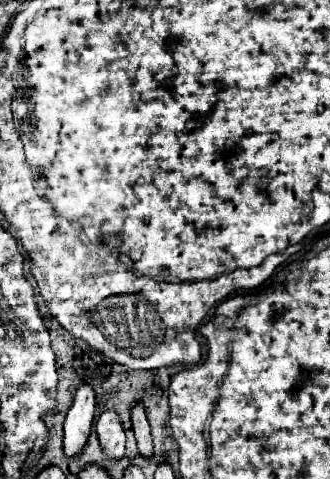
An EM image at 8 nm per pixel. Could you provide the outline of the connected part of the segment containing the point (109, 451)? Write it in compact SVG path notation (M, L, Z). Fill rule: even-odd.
M104 410L98 416L96 434L98 434L100 446L102 446L102 450L104 450L108 460L120 460L120 458L124 458L126 434L124 434L120 418L118 418L118 414L114 410Z

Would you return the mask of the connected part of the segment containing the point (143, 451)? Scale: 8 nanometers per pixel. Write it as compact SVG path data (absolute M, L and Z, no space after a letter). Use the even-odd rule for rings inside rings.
M140 404L132 408L132 428L134 428L134 436L136 436L136 442L138 442L140 456L152 458L154 456L154 448L152 448L150 424L148 424L146 412L144 412L144 408Z

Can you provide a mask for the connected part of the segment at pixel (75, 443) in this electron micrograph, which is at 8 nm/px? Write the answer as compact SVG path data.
M82 384L76 392L74 404L66 416L66 424L64 424L64 454L68 458L74 458L78 454L82 454L90 430L92 430L92 420L94 420L94 408L96 408L96 400L94 400L94 390L90 384Z

